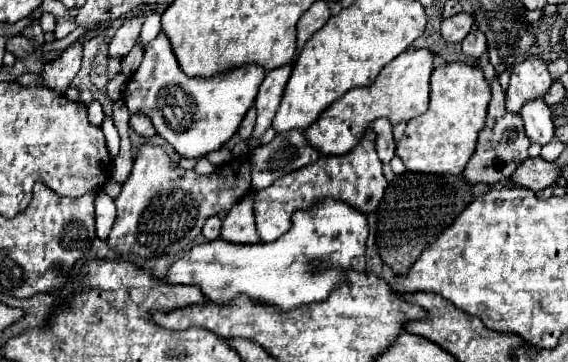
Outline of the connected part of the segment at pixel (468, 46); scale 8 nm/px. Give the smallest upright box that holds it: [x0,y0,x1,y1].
[463,29,487,59]

